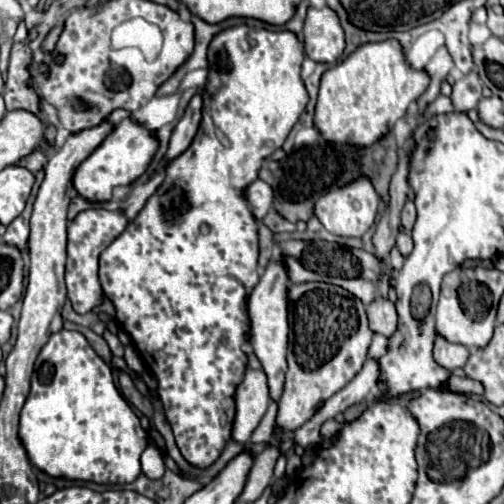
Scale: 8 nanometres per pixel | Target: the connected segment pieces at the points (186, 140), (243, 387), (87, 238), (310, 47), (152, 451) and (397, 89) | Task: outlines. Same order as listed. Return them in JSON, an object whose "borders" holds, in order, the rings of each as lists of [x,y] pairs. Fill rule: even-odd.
{"borders":[[[[195,94],[183,114],[183,118],[177,122],[173,134],[171,134],[171,142],[169,142],[169,150],[165,154],[167,160],[177,158],[179,154],[183,154],[183,150],[187,150],[187,146],[191,146],[199,122],[201,122],[201,108],[203,108],[203,100],[201,94]]],[[[247,370],[243,382],[235,388],[235,418],[231,426],[231,440],[245,444],[251,432],[261,422],[269,406],[267,376],[263,370]]],[[[89,208],[79,212],[67,226],[67,272],[65,272],[65,284],[67,284],[67,296],[73,304],[73,310],[79,314],[85,314],[99,306],[105,298],[103,288],[99,284],[99,254],[125,230],[127,216],[117,210],[105,210],[105,208]]],[[[309,8],[303,28],[305,52],[315,62],[335,64],[345,50],[345,36],[337,14],[331,8]]],[[[151,442],[145,452],[141,454],[141,468],[143,468],[143,474],[157,480],[163,476],[165,472],[165,464],[163,464],[163,458],[161,458],[161,452],[159,448],[155,446],[155,442]]],[[[397,40],[371,42],[359,46],[347,60],[329,68],[321,76],[319,98],[315,104],[315,128],[327,142],[349,146],[371,146],[383,138],[391,126],[405,116],[409,104],[427,88],[429,76],[407,66]]]]}

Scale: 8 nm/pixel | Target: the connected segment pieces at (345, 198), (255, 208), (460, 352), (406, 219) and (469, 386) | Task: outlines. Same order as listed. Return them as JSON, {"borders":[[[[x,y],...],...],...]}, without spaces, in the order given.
{"borders":[[[[367,176],[355,178],[355,182],[349,182],[347,186],[331,190],[315,202],[315,216],[325,226],[325,230],[337,236],[361,238],[373,226],[377,210],[379,210],[379,196]]],[[[263,180],[251,182],[245,190],[245,198],[247,198],[247,204],[249,204],[255,220],[261,220],[273,206],[273,190]]],[[[437,336],[435,348],[433,348],[433,358],[443,368],[455,370],[455,368],[463,368],[465,366],[465,362],[469,358],[469,350],[465,346],[461,346],[461,344],[447,342],[443,336]]],[[[413,202],[405,204],[405,208],[401,212],[401,224],[403,224],[403,230],[411,232],[413,224],[415,224],[415,206],[413,206]]],[[[451,376],[449,378],[449,390],[453,392],[463,392],[463,394],[483,394],[483,386],[471,378],[457,378],[457,376]]]]}

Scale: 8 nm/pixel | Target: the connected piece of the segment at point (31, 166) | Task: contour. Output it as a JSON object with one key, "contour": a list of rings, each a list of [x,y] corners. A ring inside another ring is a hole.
{"contour":[[[35,150],[35,152],[27,154],[27,158],[21,158],[21,160],[17,162],[17,166],[23,166],[23,168],[31,170],[33,174],[35,174],[37,170],[41,170],[45,164],[47,164],[47,156],[43,154],[43,150]]]}

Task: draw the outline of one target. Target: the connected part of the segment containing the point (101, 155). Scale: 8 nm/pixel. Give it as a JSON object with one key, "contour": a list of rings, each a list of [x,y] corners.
{"contour":[[[131,116],[123,118],[111,134],[97,146],[97,150],[83,160],[83,164],[77,168],[73,176],[73,184],[77,192],[91,200],[91,202],[107,202],[111,200],[111,192],[115,186],[129,186],[135,182],[149,166],[159,142],[151,130],[147,130],[143,124],[135,122]]]}

